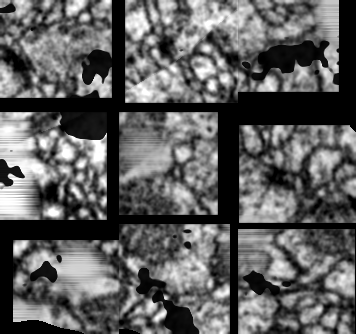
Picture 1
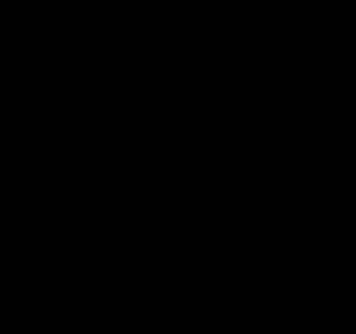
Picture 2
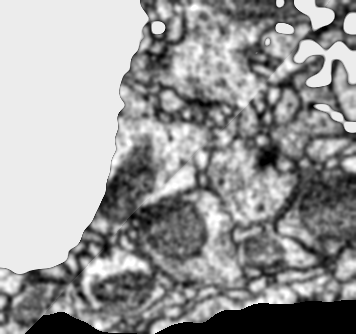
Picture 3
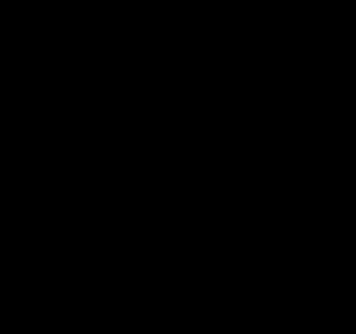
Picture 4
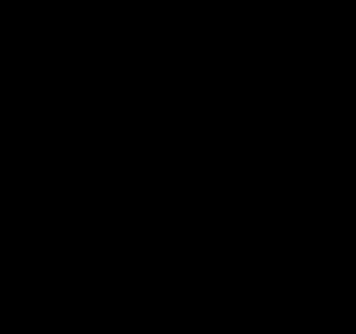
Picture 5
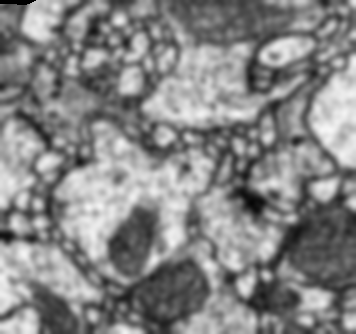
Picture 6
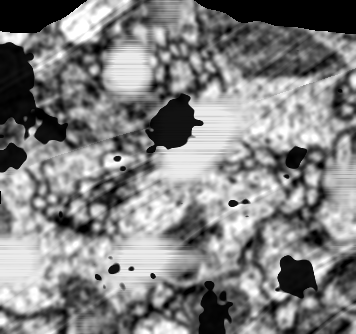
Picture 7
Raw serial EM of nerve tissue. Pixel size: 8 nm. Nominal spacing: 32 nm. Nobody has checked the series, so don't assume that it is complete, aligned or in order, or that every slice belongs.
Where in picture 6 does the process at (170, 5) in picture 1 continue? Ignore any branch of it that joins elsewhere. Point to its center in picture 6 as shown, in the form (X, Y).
(156, 32)

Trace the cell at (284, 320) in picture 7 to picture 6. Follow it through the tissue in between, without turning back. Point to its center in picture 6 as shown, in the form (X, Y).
(246, 285)

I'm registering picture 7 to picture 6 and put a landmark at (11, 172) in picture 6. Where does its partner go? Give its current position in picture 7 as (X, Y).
(75, 158)

